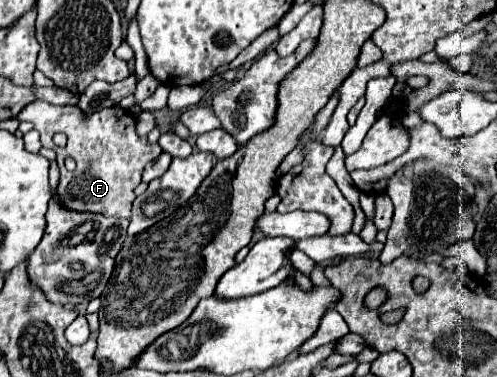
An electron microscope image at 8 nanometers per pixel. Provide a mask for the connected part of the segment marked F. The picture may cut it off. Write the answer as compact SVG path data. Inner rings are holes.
M33 101L17 115L17 119L31 121L41 135L41 145L57 153L57 165L61 171L57 193L61 195L65 207L77 211L103 213L105 217L125 219L131 215L131 203L135 199L133 189L141 183L141 171L149 161L157 159L157 155L161 153L159 145L151 145L145 137L137 137L135 117L131 113L123 109L109 109L85 115L79 107L73 105L55 107L45 101ZM55 133L67 135L65 149L59 149L51 141ZM67 155L77 161L75 171L65 169L63 161Z

